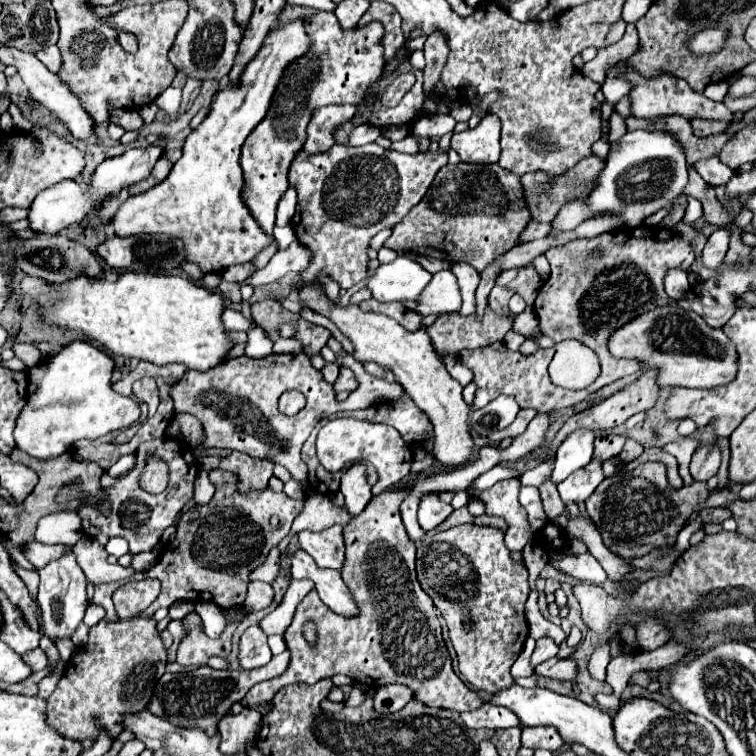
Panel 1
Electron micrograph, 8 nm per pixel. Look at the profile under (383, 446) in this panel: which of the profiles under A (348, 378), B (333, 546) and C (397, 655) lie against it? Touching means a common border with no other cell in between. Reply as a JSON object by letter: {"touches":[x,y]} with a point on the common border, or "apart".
{"A":"apart","B":"apart","C":{"touches":[387,489]}}

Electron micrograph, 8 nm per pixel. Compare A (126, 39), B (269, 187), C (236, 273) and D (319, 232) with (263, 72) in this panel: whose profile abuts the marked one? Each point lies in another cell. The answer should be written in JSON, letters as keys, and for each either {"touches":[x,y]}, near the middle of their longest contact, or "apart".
{"A":"apart","B":{"touches":[265,117]},"C":{"touches":[236,264]},"D":"apart"}

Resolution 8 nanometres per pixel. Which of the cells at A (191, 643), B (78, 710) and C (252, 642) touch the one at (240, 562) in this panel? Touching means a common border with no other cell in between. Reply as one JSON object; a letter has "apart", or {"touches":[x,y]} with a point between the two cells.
{"A":{"touches":[232,607]},"B":{"touches":[154,600]},"C":"apart"}

